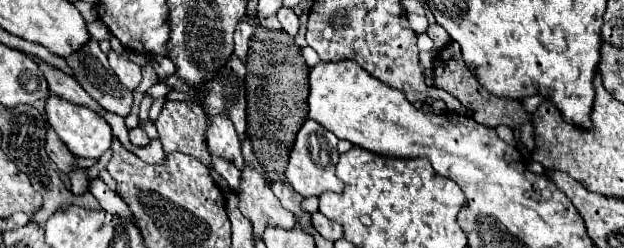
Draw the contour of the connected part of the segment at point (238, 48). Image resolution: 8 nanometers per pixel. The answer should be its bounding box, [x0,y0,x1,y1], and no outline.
[235,18,253,60]

